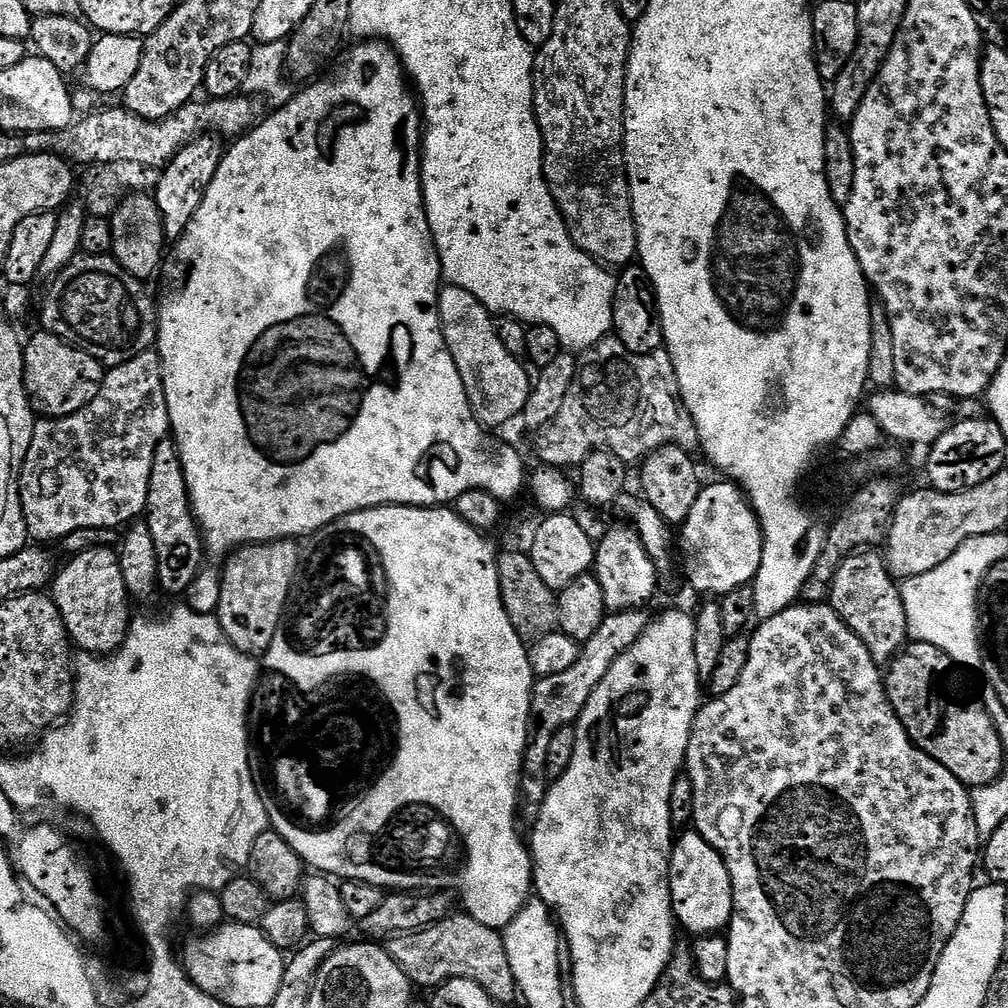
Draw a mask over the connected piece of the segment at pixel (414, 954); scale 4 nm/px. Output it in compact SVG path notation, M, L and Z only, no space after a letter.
M467 914L449 915L419 932L397 935L388 944L389 952L413 985L428 984L431 980L473 980L501 1002L517 999L516 979L510 970L503 935Z

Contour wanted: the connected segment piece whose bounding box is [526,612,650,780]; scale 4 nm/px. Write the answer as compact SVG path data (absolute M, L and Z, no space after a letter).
M620 612L617 616L609 615L596 636L587 641L578 662L570 666L570 670L564 670L562 674L543 677L537 683L534 693L534 716L538 721L538 727L535 729L534 739L531 741L526 757L527 779L540 780L543 778L544 771L548 768L548 760L550 761L549 748L552 736L563 727L576 724L575 720L587 710L588 703L591 702L592 695L596 692L596 687L603 680L605 683L609 679L612 666L616 663L616 657L627 652L639 642L649 623L650 617L644 612Z

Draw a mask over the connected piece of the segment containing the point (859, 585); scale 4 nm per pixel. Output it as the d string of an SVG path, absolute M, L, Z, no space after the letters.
M864 550L859 553L861 556L856 556L857 554L849 555L836 568L834 572L836 581L832 584L832 600L830 599L830 604L839 612L842 619L847 622L854 632L862 638L864 645L868 647L870 654L876 661L885 662L884 660L890 660L889 662L892 662L905 651L910 640L907 612L901 589L898 584L896 586L895 582L897 583L897 581L888 567L885 557L881 553L879 556L876 552L879 551Z

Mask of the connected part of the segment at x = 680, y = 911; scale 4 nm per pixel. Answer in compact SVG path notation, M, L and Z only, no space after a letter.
M691 830L674 844L674 860L672 865L672 911L679 927L693 932L696 938L708 938L720 934L732 923L734 911L734 891L732 876L728 872L728 863L720 856L719 850L710 844L699 831Z

